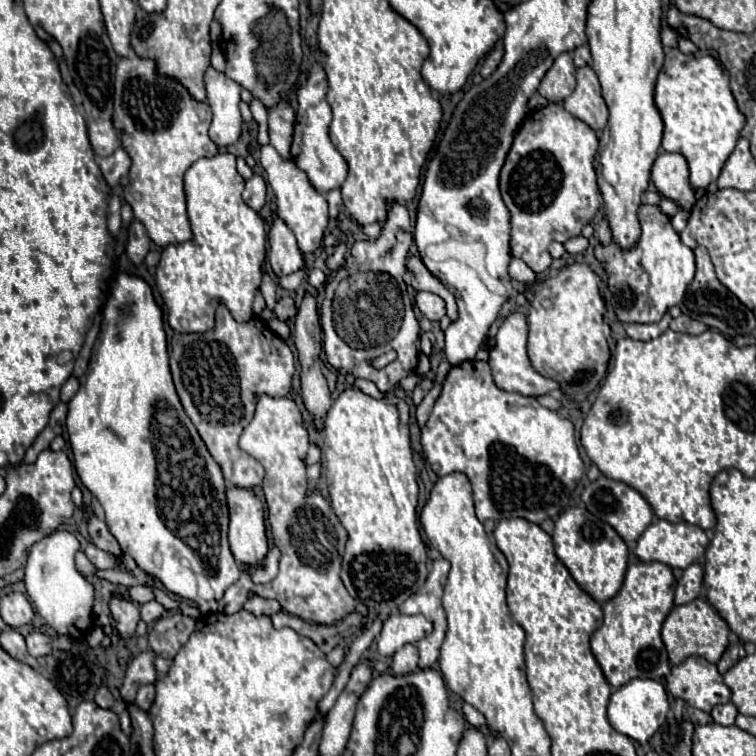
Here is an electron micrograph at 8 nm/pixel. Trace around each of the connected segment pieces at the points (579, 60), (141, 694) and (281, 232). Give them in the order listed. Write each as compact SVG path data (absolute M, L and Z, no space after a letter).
M587 45L577 47L577 49L573 51L573 61L575 61L575 67L589 65L589 63L591 63L591 53L589 53L589 47L587 47Z
M143 685L143 687L137 691L135 703L137 703L141 709L149 711L149 707L153 705L153 699L155 699L155 687L153 687L153 685Z
M275 201L271 203L271 215L273 215L273 223L271 223L271 231L269 231L269 245L271 245L269 263L275 271L275 275L283 277L283 275L289 275L303 267L303 253L299 251L295 235L289 229L289 225L277 215Z

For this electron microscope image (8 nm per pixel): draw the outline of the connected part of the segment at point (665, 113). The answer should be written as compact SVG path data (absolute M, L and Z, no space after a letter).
M669 49L663 73L659 73L655 85L655 103L665 123L661 147L681 153L687 159L693 189L717 181L721 167L735 149L739 133L745 127L745 115L737 109L729 89L729 75L721 69L719 61L705 51L683 55L679 49Z

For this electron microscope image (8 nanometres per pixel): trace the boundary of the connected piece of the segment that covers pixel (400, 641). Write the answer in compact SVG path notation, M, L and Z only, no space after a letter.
M389 615L389 619L383 623L377 651L385 657L391 657L403 645L415 645L417 641L421 641L431 633L431 629L433 623L423 615Z

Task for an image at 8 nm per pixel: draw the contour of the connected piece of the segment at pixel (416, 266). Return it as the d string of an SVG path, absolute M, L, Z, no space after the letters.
M413 255L413 257L407 259L407 269L413 275L411 287L415 291L429 291L429 293L437 293L439 297L443 297L445 303L447 303L447 317L451 321L455 321L457 319L457 301L455 301L453 293L441 281L437 281L437 277L433 277L429 273L429 269L425 267L425 263L421 261L419 255Z

